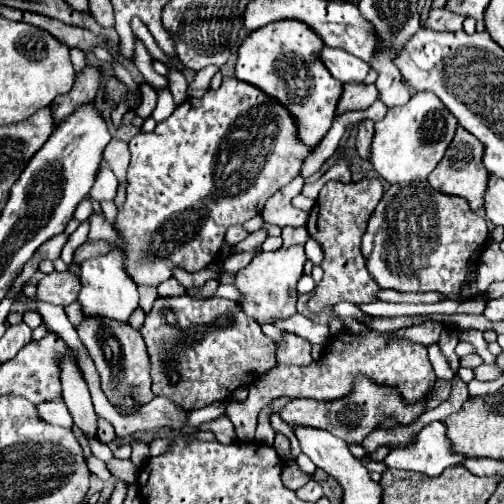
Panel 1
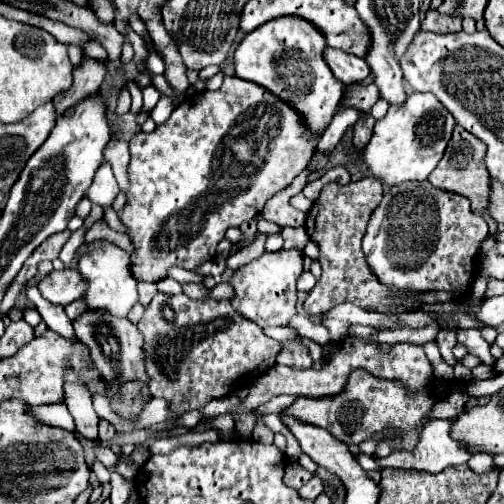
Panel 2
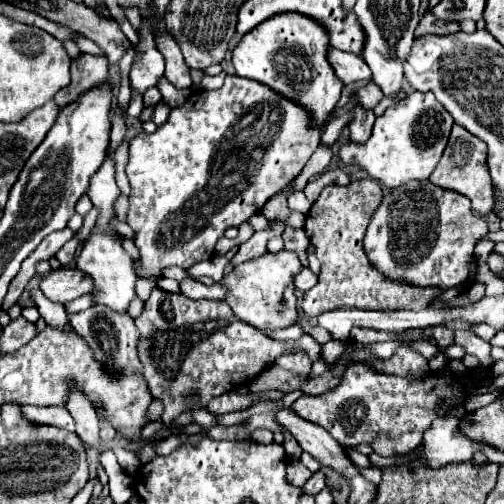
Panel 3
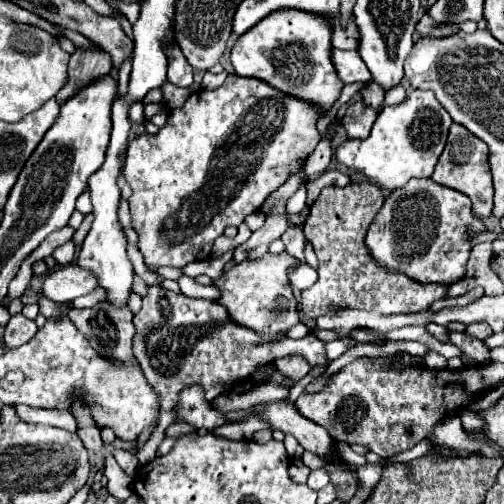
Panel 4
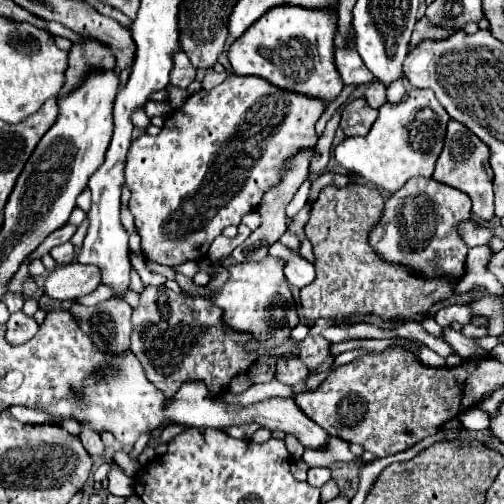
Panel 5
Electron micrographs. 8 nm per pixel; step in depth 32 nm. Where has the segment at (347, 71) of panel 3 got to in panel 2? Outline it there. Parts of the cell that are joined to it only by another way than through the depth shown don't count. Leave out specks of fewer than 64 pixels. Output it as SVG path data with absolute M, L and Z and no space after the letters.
M326 48L324 50L324 58L326 58L328 66L332 68L334 76L340 82L344 82L346 86L362 82L364 78L370 76L370 68L368 68L368 64L366 64L364 58L352 56L352 54L336 50L336 48Z

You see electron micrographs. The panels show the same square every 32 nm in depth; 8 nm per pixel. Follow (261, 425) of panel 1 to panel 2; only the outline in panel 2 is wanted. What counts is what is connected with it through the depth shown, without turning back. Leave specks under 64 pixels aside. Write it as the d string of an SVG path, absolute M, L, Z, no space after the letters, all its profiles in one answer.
M258 424L258 426L254 428L254 432L252 432L252 440L262 442L262 444L272 444L272 440L274 440L274 432L272 432L270 428L266 428L264 424Z

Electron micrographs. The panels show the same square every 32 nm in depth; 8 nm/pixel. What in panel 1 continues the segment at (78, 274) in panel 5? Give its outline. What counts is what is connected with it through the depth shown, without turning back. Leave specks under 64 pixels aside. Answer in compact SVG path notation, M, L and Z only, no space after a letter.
M54 270L52 274L44 276L36 288L38 288L40 300L50 302L50 304L58 304L58 306L72 304L82 290L80 278L76 274L72 274L70 270L66 270L66 272Z

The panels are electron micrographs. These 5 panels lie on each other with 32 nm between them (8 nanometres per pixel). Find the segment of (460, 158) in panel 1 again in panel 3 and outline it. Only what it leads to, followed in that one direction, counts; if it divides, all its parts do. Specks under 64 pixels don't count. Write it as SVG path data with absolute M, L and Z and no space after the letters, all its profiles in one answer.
M458 124L452 126L448 146L446 146L436 170L432 172L430 180L436 186L442 186L442 188L448 188L448 190L454 190L454 192L468 196L472 200L472 210L480 216L490 214L494 208L494 188L492 180L490 180L488 164L486 164L484 142L476 140L476 136L472 136L466 128L460 128Z

